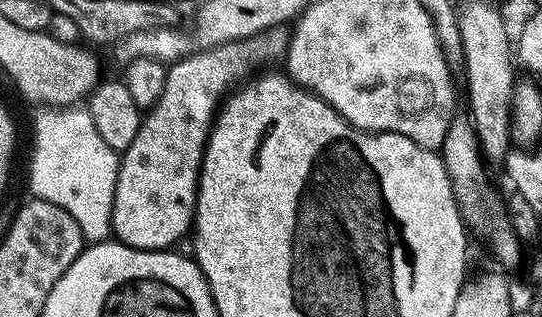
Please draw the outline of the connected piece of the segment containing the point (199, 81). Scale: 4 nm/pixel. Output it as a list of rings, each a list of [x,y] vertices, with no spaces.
[[[265,30],[251,38],[199,50],[170,63],[161,100],[142,115],[133,144],[122,151],[119,159],[111,213],[112,235],[118,241],[138,250],[164,250],[174,247],[175,242],[190,233],[195,221],[203,150],[217,111],[232,87],[263,68],[258,66],[286,55],[289,34],[285,31]]]

